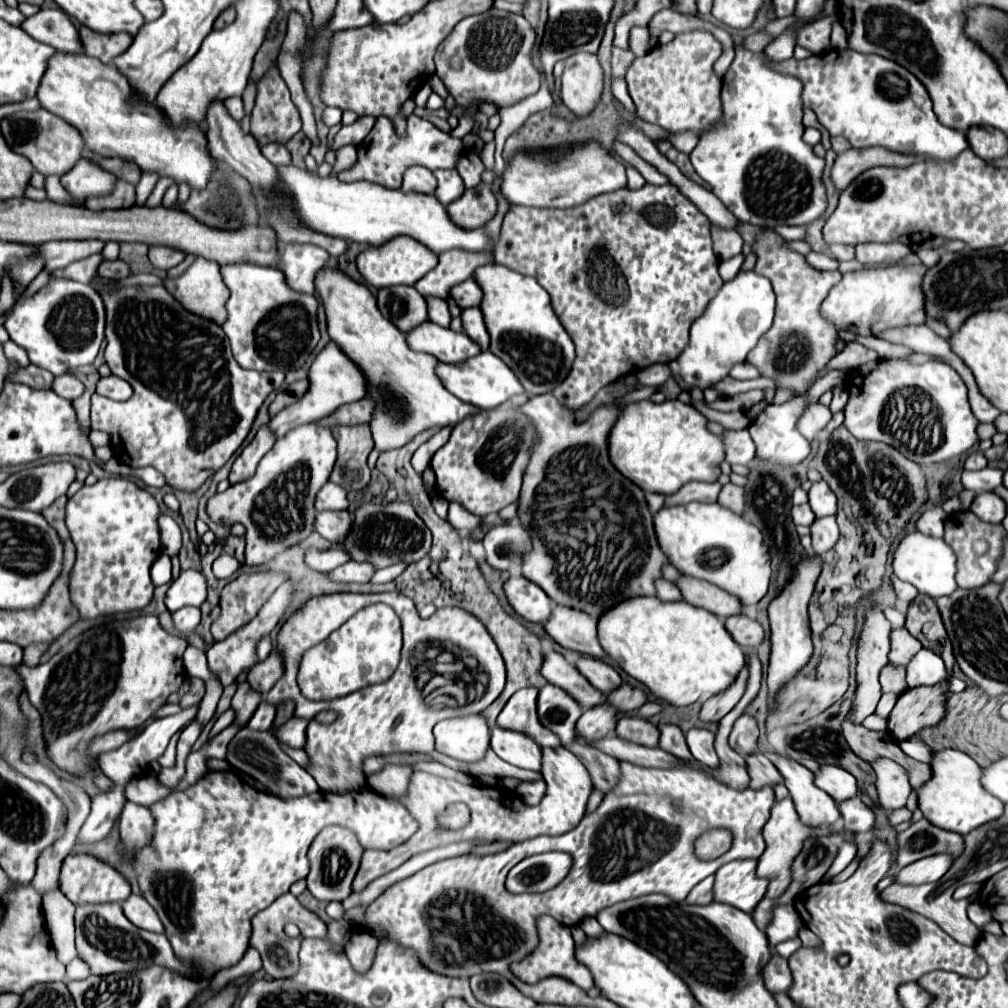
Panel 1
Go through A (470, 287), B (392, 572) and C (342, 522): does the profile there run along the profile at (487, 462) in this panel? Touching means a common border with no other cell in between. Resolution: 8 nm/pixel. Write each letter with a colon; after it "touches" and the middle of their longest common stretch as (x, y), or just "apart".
A: apart
B: apart
C: apart

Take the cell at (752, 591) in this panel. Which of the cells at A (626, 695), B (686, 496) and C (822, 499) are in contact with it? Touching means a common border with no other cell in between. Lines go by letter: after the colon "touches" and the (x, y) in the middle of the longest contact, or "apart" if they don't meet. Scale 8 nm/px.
A: apart
B: touches (690, 501)
C: apart

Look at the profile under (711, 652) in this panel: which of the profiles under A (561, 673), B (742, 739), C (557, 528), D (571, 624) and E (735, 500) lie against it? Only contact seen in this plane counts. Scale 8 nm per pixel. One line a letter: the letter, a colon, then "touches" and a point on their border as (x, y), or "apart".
A: apart
B: apart
C: touches (623, 601)
D: touches (598, 638)
E: apart

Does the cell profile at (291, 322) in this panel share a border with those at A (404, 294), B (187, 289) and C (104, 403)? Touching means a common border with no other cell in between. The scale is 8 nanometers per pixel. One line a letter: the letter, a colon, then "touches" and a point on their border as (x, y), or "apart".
A: apart
B: touches (227, 295)
C: touches (241, 365)

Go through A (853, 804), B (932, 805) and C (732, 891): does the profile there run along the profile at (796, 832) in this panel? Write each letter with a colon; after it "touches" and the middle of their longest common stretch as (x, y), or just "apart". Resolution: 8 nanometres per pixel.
A: apart
B: apart
C: touches (762, 877)

